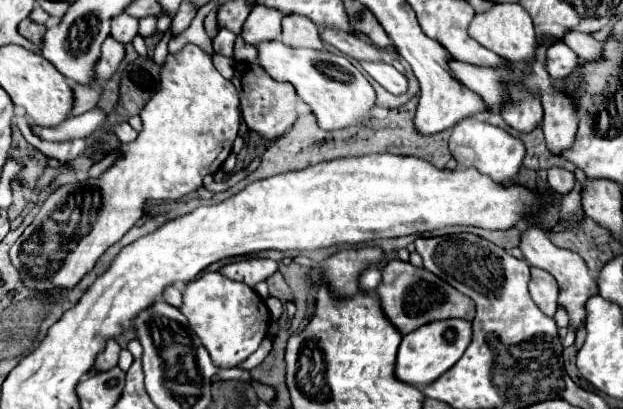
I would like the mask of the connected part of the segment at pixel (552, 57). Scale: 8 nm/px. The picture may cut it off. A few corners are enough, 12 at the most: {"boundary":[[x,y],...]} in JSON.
{"boundary":[[564,41],[548,47],[546,69],[564,79],[576,69],[578,55]]}

